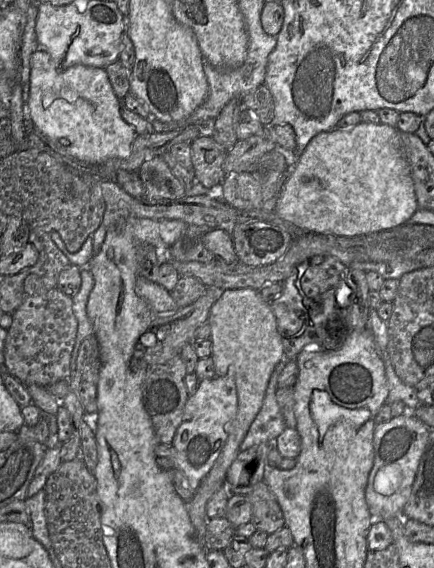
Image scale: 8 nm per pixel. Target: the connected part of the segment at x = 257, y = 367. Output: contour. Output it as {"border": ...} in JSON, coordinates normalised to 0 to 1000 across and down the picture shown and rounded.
{"border":[[[594,509],[516,511],[509,523],[486,540],[477,563],[486,576],[486,629],[498,662],[528,662],[539,667],[548,694],[548,720],[528,748],[525,769],[509,799],[449,864],[442,880],[431,886],[438,915],[465,958],[479,915],[477,884],[516,854],[523,829],[548,803],[553,783],[606,713],[624,658],[654,630],[650,595],[622,535],[604,525]]]}

